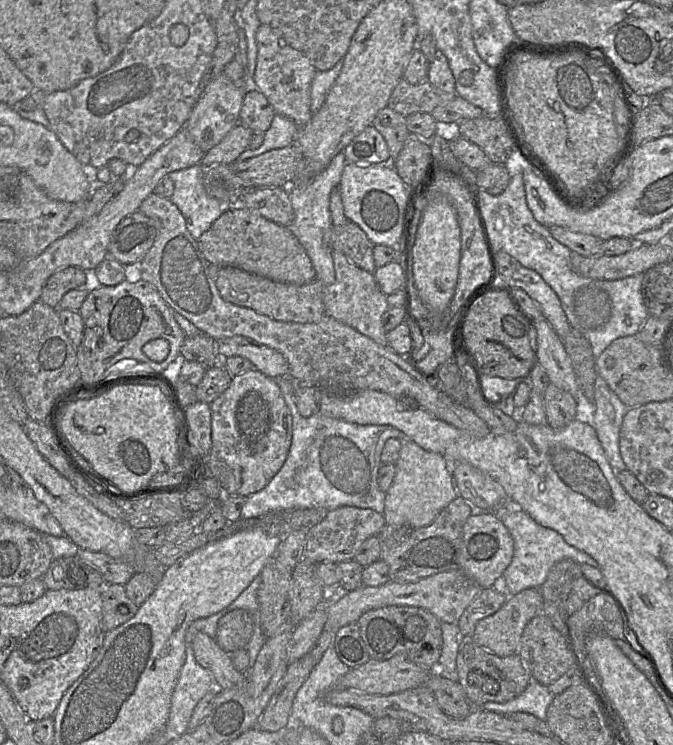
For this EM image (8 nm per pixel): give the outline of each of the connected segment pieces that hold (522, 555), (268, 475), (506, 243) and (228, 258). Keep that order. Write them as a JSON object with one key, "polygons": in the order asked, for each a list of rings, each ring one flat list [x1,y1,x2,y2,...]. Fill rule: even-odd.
{"polygons":[[[505,500,493,512,508,529,514,543,512,560,502,575,502,587,509,596,515,595,527,588,540,589,550,569,558,561,570,559,580,565,598,566,597,562,587,553,567,544,559,533,553,529,541,526,527,513,517,508,511,501]],[[256,369,236,375,229,387,213,402,211,409,211,449,207,455,207,473,216,478,224,496,249,496,263,489,284,464,292,442,292,415,276,379]],[[523,173,512,176,507,188,499,195,491,195,479,188,479,201,494,252,505,251,524,267,540,274,559,297,570,326,578,330,590,342,595,359,613,340,638,333,649,316,642,297,642,274,615,280,603,280,576,273,570,265,571,250,554,239,549,228,539,223,528,208]],[[234,205,225,211,197,240,204,258,218,267,236,267,246,272,271,279,273,281,304,285,316,278,316,273,304,247,287,228,266,219,254,210]]]}

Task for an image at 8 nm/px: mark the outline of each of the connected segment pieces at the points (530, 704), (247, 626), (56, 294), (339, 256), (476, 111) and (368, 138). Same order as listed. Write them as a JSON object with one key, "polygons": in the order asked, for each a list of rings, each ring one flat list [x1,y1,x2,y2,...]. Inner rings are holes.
{"polygons":[[[531,681,526,689,517,697,504,703,487,702,480,708,502,715,524,712,545,721,548,707,554,696,548,689,548,686]],[[244,609,226,613,217,623,215,641,219,647,230,654,246,649,253,634,253,621]],[[78,267,58,270,48,278,43,286,39,301,56,309,63,296,86,283,86,272]],[[333,250,332,259,335,281,323,289,325,316,355,329,381,346,387,346,387,332,382,325,382,315,389,306,387,297,378,288,373,273,355,266,342,252]],[[401,79,394,88,387,107,407,117,414,113,428,113,437,123,457,123,480,118,483,110,458,95,448,95,434,88,428,81,417,85]],[[366,127,344,148,346,163,357,165,390,164,392,162,383,136,373,127]]]}

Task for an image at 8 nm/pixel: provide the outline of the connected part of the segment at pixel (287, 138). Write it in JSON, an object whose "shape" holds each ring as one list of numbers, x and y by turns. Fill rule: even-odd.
{"shape":[[276,114,269,129,264,134,262,144,257,149,247,149,242,152,237,161,245,161,267,151,285,148,294,144,298,137,299,129,293,120,286,116]]}

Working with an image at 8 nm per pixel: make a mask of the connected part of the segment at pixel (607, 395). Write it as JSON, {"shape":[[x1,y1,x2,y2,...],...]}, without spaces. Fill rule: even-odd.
{"shape":[[597,375,594,382,593,428,603,448,608,463,615,471,626,469,620,454,619,438,623,418,629,409]]}

